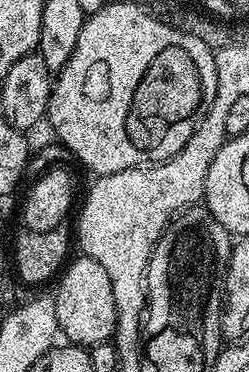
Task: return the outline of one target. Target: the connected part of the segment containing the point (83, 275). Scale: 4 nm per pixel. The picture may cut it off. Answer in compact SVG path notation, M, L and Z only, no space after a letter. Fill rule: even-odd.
M87 257L73 258L61 270L58 282L55 284L54 298L57 309L57 325L59 334L69 344L91 349L104 345L116 334L116 302L114 288L110 285L110 276L106 269L98 265L98 261Z

